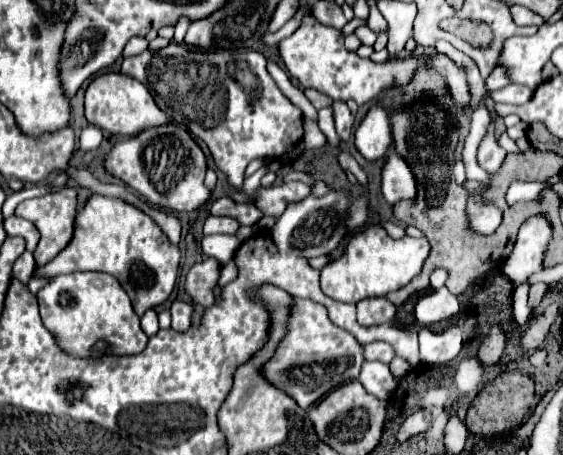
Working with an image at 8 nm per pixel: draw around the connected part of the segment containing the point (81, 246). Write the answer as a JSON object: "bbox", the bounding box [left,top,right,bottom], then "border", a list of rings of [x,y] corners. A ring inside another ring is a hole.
{"bbox":[36,195,180,315],"border":[[[92,195],[90,201],[86,203],[84,209],[78,211],[76,217],[76,233],[74,239],[70,241],[70,245],[60,251],[50,263],[46,263],[44,267],[36,269],[36,275],[62,275],[62,273],[76,273],[76,271],[100,271],[100,273],[108,273],[112,277],[116,277],[120,281],[120,285],[124,287],[124,291],[128,293],[128,297],[132,299],[134,311],[138,315],[144,315],[144,311],[164,303],[174,285],[176,285],[176,275],[178,275],[178,265],[180,265],[180,249],[178,245],[172,245],[168,241],[168,237],[160,231],[160,227],[140,209],[120,201],[120,199],[110,199],[104,195]]]}

